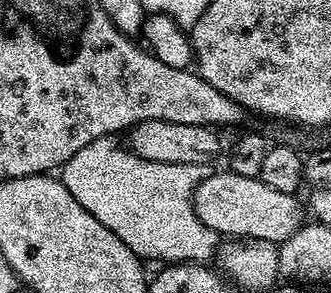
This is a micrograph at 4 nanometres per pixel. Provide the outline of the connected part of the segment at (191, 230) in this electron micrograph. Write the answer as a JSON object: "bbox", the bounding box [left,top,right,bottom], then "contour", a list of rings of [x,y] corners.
{"bbox":[60,137,220,264],"contour":[[[113,137],[92,140],[88,148],[80,148],[80,152],[60,168],[60,181],[72,196],[76,196],[76,204],[88,208],[104,228],[116,232],[116,236],[120,236],[120,240],[124,240],[124,244],[128,244],[128,248],[143,260],[163,258],[166,264],[209,263],[220,249],[220,235],[205,226],[194,211],[194,190],[206,177],[207,167],[144,160],[129,148],[121,150],[114,142],[117,141]]]}

